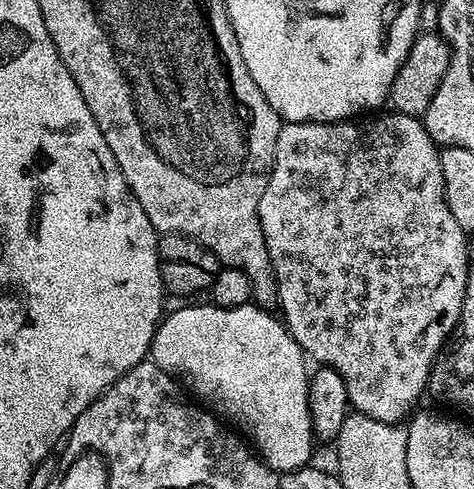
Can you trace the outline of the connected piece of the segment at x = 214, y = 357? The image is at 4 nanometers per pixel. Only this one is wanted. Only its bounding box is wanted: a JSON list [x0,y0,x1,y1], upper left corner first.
[150,303,314,473]

